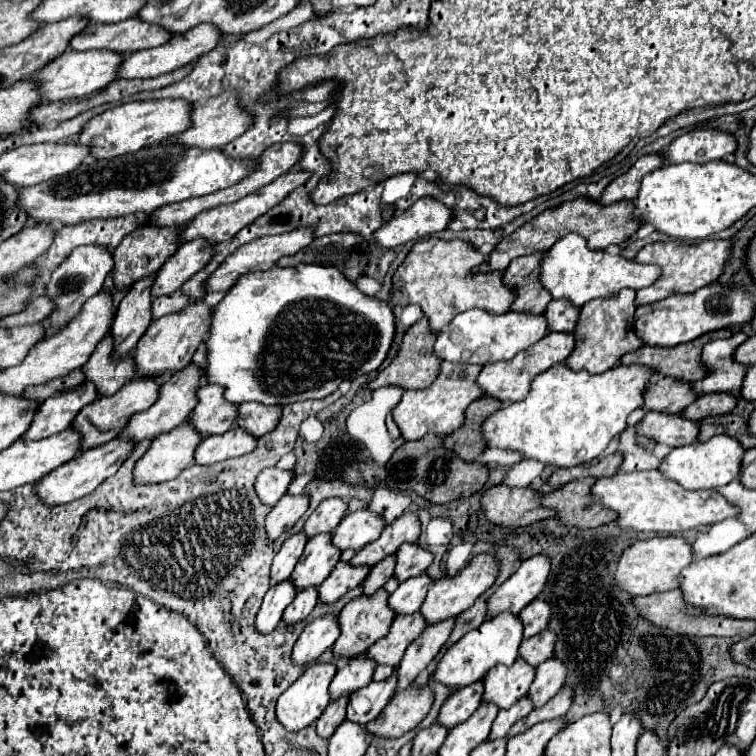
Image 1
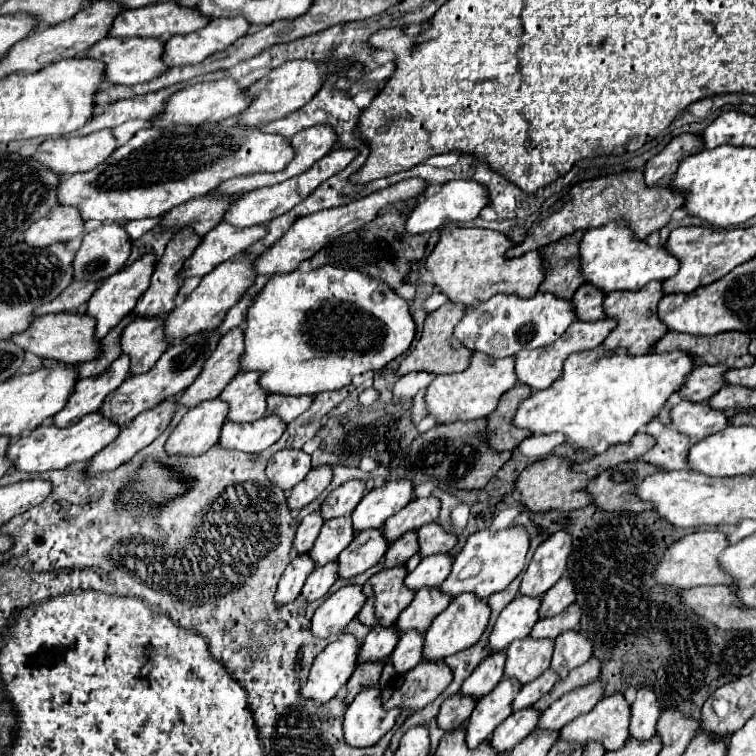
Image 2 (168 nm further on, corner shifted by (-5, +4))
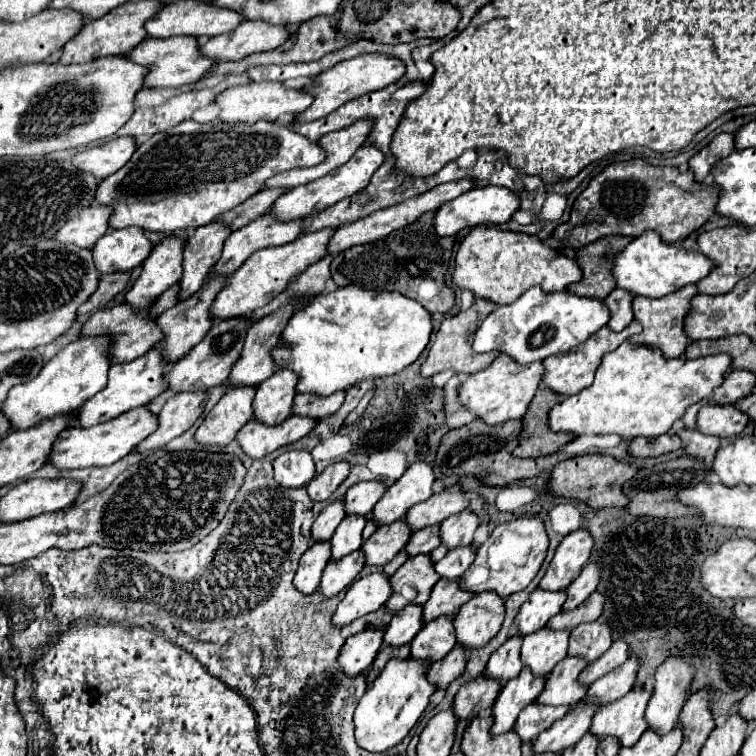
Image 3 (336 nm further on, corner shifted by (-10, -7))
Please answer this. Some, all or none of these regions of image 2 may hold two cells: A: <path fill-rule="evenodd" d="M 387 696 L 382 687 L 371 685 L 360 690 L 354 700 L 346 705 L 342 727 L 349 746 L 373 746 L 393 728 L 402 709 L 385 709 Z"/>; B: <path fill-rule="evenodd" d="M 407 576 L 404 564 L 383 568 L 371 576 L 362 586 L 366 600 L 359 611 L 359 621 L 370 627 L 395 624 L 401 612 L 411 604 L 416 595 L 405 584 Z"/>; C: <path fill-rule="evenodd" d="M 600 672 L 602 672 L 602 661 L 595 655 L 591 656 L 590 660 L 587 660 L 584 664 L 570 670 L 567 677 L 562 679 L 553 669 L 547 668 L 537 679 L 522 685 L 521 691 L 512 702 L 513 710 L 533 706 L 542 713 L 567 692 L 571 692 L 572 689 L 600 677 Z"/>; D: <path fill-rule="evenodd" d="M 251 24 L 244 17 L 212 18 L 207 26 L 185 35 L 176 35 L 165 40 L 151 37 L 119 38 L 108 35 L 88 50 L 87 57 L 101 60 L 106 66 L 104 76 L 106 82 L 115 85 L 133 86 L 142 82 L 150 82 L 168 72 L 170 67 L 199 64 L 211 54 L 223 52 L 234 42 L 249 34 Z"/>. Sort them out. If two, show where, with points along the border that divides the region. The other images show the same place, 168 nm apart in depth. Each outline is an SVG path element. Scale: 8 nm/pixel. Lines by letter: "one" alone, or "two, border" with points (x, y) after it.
A: one
B: one
C: two, border (559, 678), (548, 692), (533, 705)
D: two, border (166, 41), (162, 58), (170, 66)

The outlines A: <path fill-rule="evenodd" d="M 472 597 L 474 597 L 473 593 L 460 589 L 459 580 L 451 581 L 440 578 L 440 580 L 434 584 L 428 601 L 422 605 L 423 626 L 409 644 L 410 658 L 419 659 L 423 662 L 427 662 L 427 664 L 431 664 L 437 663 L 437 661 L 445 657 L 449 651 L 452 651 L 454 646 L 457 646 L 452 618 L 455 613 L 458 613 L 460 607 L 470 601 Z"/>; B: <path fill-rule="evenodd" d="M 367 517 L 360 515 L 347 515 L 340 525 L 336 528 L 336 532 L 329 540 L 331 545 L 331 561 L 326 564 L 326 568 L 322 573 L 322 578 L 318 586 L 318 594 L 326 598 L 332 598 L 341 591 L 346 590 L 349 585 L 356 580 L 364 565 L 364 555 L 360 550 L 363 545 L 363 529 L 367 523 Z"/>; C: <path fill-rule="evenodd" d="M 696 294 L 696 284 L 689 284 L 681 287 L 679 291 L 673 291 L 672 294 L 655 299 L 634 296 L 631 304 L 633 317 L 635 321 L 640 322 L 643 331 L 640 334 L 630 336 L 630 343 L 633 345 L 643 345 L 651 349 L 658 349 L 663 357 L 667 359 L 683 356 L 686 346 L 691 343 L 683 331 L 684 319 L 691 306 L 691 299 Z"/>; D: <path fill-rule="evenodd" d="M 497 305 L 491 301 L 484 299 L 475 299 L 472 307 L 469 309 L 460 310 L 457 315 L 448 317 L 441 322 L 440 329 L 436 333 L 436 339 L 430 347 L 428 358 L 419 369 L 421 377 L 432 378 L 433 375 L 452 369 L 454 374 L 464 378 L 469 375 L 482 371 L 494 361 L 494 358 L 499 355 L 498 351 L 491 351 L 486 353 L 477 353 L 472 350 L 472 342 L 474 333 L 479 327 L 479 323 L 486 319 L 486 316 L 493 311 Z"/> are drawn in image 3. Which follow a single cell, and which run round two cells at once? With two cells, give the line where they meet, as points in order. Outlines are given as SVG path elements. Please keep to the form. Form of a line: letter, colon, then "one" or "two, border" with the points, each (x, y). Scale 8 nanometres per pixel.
A: two, border (452, 617), (433, 618), (423, 624)
B: two, border (358, 550), (356, 549), (337, 560), (331, 560)
C: one
D: one

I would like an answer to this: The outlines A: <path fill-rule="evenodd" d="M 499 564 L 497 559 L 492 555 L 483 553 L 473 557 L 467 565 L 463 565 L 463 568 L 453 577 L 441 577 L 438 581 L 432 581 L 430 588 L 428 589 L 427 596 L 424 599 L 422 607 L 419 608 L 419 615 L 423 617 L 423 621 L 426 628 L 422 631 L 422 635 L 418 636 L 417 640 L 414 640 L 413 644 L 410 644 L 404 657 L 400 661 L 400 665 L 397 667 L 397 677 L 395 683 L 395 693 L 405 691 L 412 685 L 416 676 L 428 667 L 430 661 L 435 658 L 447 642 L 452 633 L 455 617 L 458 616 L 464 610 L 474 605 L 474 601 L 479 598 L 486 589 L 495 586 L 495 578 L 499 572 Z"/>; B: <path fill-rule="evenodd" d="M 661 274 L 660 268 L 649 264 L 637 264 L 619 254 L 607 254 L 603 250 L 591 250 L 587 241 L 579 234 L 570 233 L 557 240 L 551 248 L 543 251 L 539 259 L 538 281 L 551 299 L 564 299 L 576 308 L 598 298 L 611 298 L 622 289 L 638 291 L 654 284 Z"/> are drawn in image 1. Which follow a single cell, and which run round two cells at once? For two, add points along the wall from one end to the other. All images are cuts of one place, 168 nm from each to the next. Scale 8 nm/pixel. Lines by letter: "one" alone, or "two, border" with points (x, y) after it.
A: two, border (454, 619), (446, 618), (441, 622), (427, 625)
B: one

